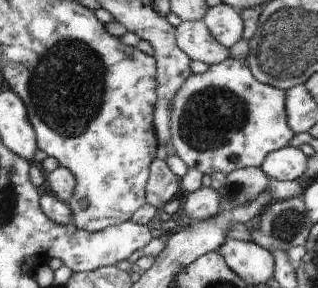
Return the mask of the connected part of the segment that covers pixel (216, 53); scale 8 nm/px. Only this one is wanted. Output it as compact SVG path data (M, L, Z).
M185 20L175 28L175 39L180 49L191 61L212 66L229 58L229 49L222 47L210 34L202 20Z

